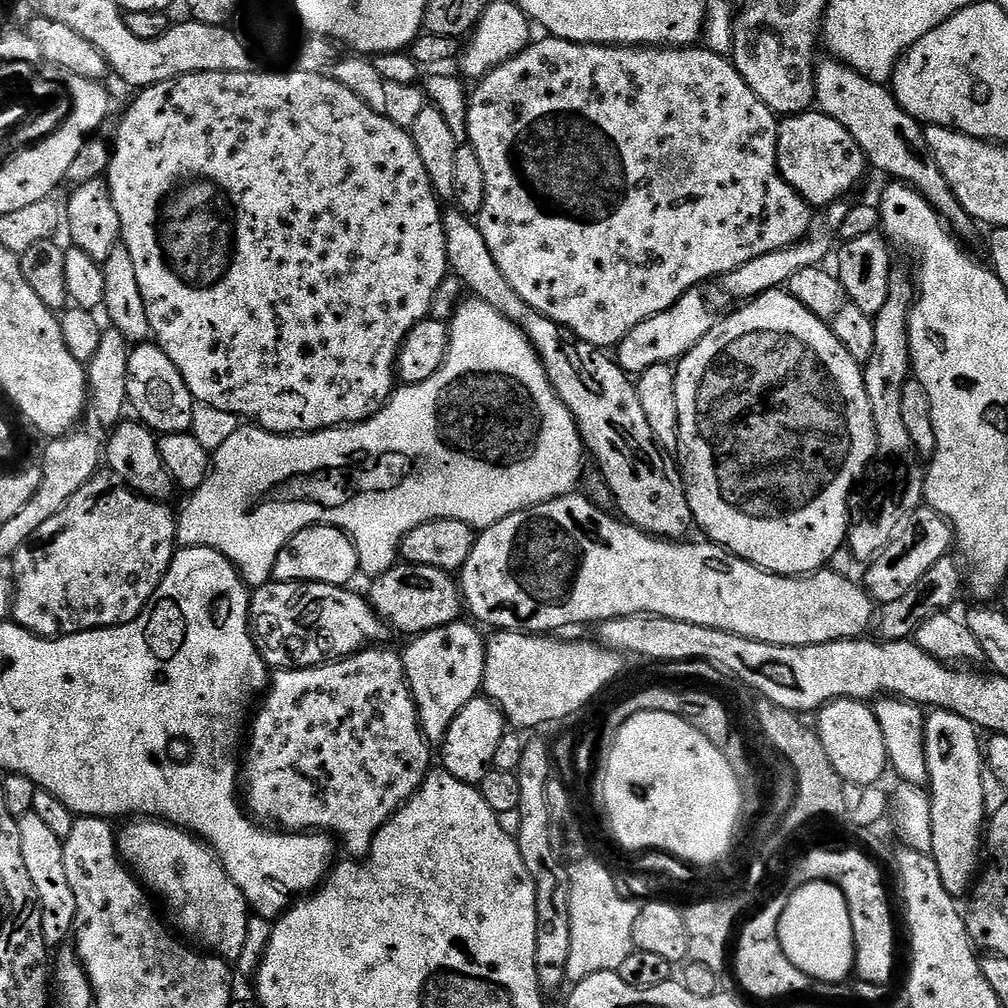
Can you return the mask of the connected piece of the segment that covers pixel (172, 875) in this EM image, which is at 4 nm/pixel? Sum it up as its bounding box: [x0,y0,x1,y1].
[118,818,250,962]

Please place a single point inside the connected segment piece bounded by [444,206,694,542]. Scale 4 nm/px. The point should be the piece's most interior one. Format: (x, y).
(648, 486)

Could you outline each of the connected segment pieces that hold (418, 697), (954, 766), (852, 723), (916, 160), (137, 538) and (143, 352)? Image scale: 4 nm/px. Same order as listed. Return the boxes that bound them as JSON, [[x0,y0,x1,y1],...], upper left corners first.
[[403,622,487,746],[924,710,986,898],[814,700,889,790],[816,58,974,237],[10,487,178,638],[128,342,194,436]]

